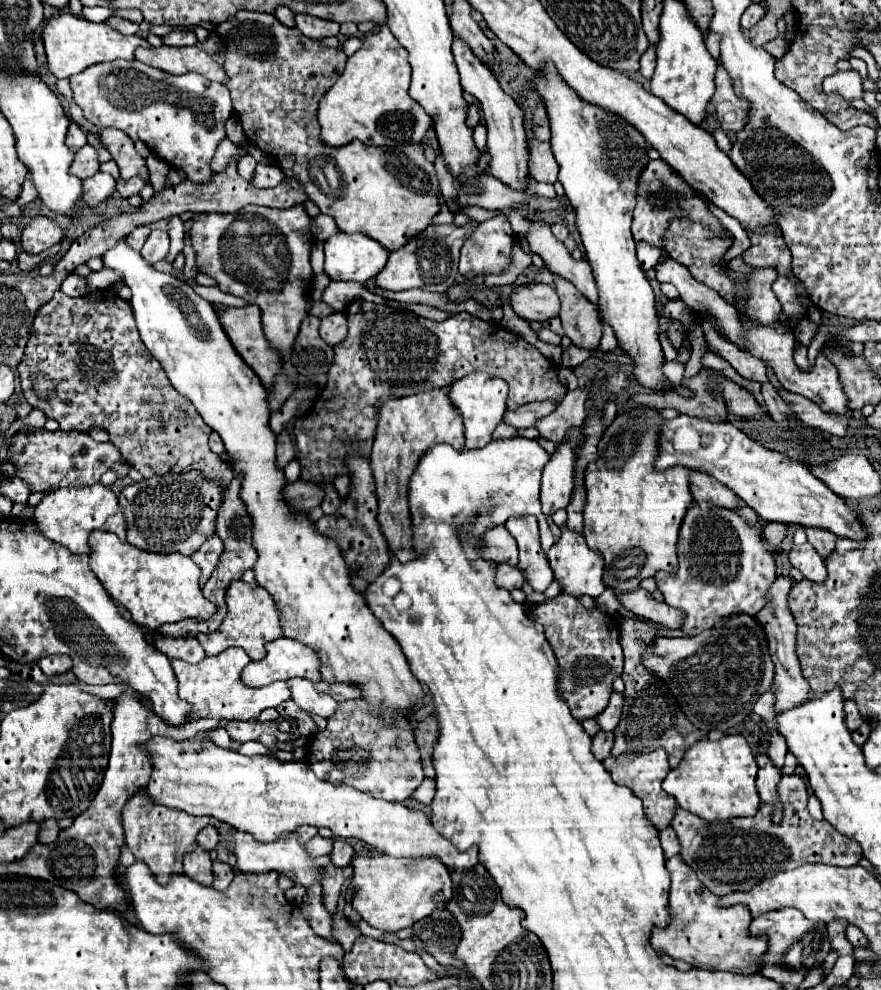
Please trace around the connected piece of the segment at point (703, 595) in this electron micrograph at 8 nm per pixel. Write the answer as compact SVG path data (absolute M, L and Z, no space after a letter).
M691 503L687 509L677 541L679 569L673 575L657 573L655 583L665 603L687 613L681 627L683 635L699 635L711 629L725 615L757 615L775 581L775 561L759 543L759 535L735 511L711 503Z

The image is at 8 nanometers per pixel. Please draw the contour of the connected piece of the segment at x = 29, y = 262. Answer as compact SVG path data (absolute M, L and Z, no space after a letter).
M53 245L49 251L41 253L41 255L27 255L27 253L19 253L19 257L17 257L19 269L21 269L21 271L33 271L33 269L37 269L43 261L47 261L47 259L55 257L55 255L59 253L59 249L61 249L61 245Z

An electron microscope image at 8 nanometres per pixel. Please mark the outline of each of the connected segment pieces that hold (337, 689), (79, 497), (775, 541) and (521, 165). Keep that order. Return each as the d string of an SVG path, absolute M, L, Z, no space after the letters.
M331 683L323 693L335 697L337 701L349 701L349 699L359 699L361 691L355 685L345 685L345 683Z
M101 483L91 487L63 487L47 493L41 499L41 503L35 507L33 521L43 533L43 537L53 539L55 543L61 543L73 553L91 553L87 539L93 529L111 531L121 541L125 541L125 517L121 515L117 495Z
M767 523L763 531L765 531L765 537L767 537L767 541L771 545L779 545L787 535L787 525L783 525L783 523Z
M453 39L453 57L461 75L461 87L471 93L485 115L485 125L489 129L487 137L487 153L491 155L489 161L489 173L495 175L501 183L511 187L513 191L523 191L527 189L527 139L525 139L525 129L523 129L523 111L521 107L499 87L499 81L495 75L483 67L483 63L473 55L471 47L463 43L461 39Z

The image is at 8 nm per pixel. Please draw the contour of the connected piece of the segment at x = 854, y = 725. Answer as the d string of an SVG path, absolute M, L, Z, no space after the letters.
M845 701L845 723L847 723L847 729L853 733L859 729L859 725L863 723L863 717L859 715L859 709L853 701Z

